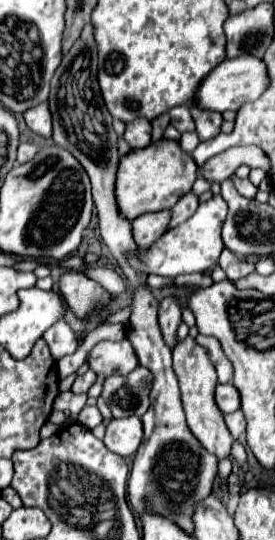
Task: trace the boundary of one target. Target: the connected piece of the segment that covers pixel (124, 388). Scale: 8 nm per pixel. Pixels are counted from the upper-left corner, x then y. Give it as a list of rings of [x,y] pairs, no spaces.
[[[137,366],[127,376],[109,376],[103,384],[101,396],[107,400],[113,418],[125,416],[143,416],[149,408],[149,390],[151,390],[149,370]]]

